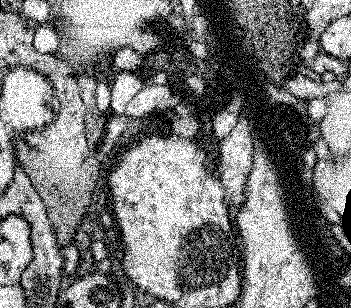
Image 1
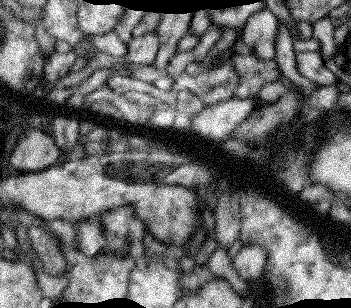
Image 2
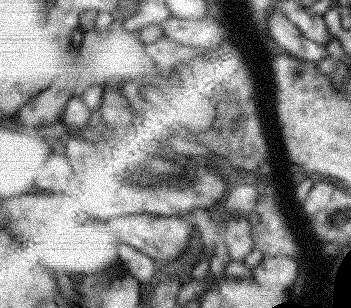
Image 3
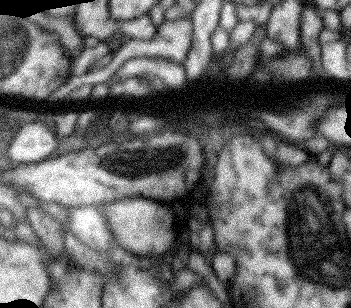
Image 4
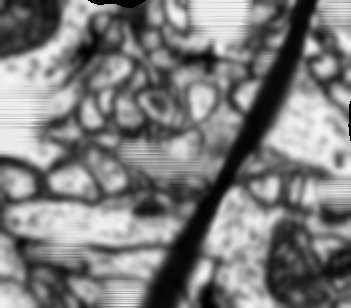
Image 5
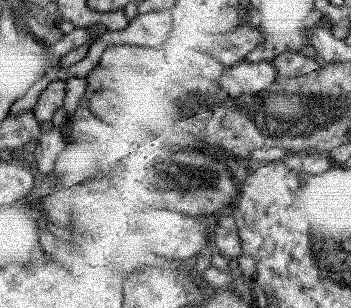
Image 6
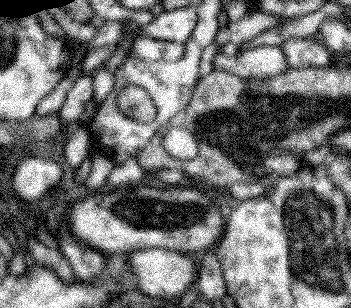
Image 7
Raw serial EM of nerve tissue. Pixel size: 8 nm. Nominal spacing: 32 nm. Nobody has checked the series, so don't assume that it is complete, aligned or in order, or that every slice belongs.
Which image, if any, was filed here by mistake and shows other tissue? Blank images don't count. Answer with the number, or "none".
1

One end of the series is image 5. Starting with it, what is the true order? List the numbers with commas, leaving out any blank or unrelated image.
5, 3, 2, 4, 6, 7

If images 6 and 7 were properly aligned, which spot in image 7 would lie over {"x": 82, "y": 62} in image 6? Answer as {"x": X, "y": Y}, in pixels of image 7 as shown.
{"x": 110, "y": 59}

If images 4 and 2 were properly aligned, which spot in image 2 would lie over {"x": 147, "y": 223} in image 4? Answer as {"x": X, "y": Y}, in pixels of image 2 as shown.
{"x": 178, "y": 210}

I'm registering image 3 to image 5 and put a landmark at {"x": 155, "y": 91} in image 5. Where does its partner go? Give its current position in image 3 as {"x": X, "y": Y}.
{"x": 150, "y": 84}

